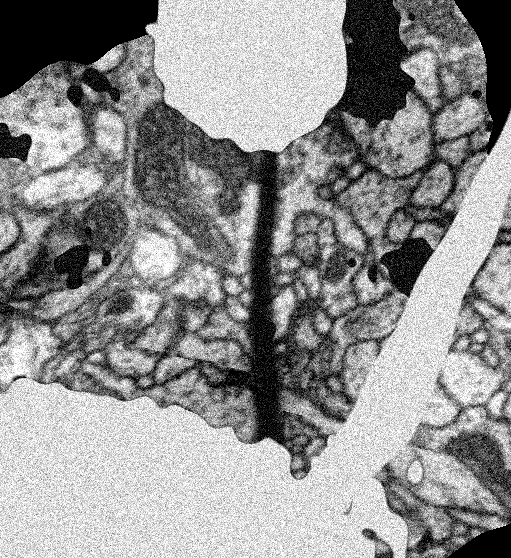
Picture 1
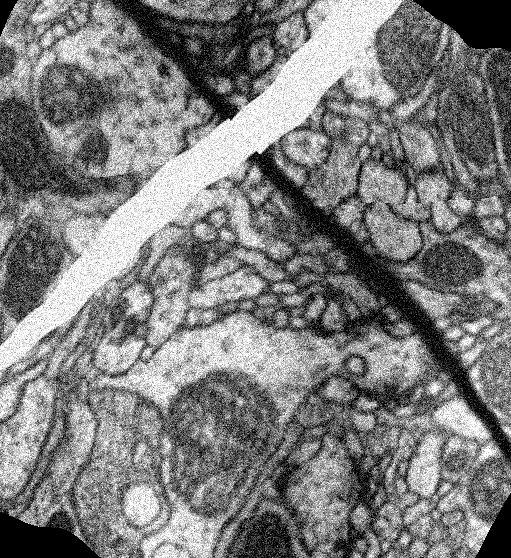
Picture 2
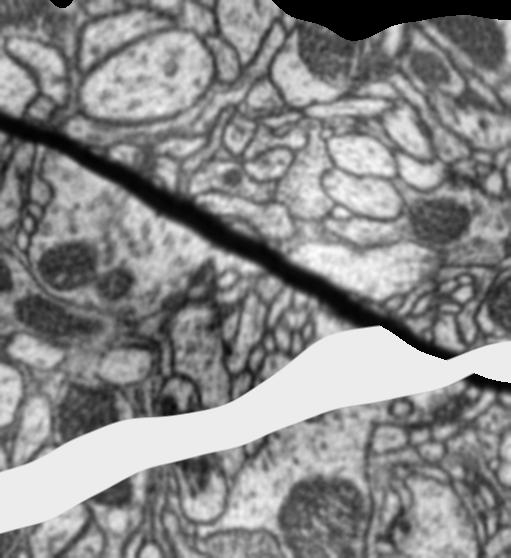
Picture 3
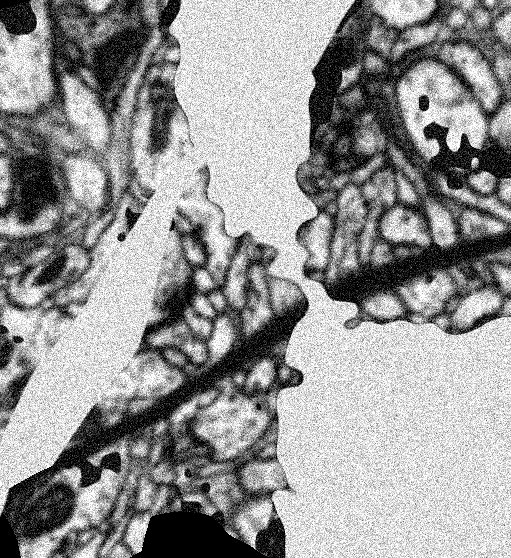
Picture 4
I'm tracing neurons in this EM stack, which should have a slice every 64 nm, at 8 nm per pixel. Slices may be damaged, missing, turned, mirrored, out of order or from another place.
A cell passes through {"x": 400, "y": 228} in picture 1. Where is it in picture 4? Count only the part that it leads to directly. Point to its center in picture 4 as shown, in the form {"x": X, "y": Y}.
{"x": 399, "y": 225}

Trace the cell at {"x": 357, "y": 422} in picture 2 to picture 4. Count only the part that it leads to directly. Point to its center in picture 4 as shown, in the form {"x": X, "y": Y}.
{"x": 138, "y": 448}

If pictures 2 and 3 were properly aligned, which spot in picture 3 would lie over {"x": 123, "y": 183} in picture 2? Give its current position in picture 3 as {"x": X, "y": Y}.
{"x": 140, "y": 305}

